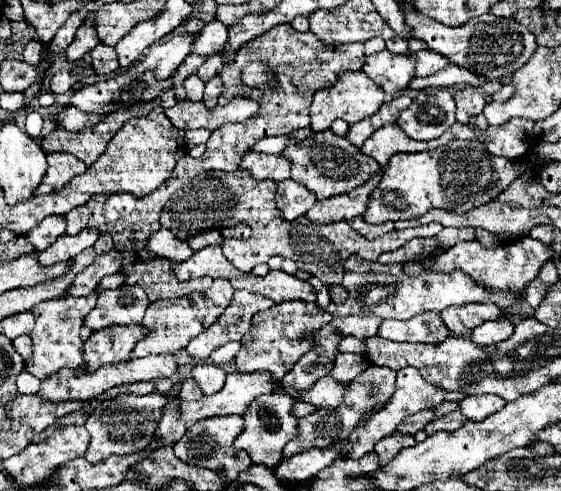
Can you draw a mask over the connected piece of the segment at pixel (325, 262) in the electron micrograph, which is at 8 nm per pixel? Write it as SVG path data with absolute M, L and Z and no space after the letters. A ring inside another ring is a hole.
M237 169L233 173L205 171L171 195L169 203L165 205L165 211L161 211L161 227L171 229L181 239L189 239L191 235L203 233L207 229L223 229L235 225L235 221L245 221L253 229L251 237L247 241L231 239L231 243L225 243L225 257L239 271L251 273L253 267L257 267L259 263L267 263L267 259L271 259L273 255L281 255L285 259L293 259L297 263L297 269L309 271L327 289L331 289L333 285L341 285L341 277L345 271L343 263L349 255L359 255L367 261L377 261L381 253L395 251L409 239L435 237L443 229L439 223L429 223L415 229L391 231L383 237L377 237L375 241L367 241L357 231L353 231L347 221L329 225L315 225L307 217L299 217L293 223L283 221L275 205L275 191L275 181L257 181L243 169Z

